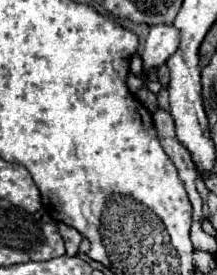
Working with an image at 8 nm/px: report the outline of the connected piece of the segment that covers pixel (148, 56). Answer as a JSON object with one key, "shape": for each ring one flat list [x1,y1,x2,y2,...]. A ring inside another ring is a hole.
{"shape":[[153,25,143,51,143,65,147,71,155,71,163,65,179,45,179,29,175,25]]}

